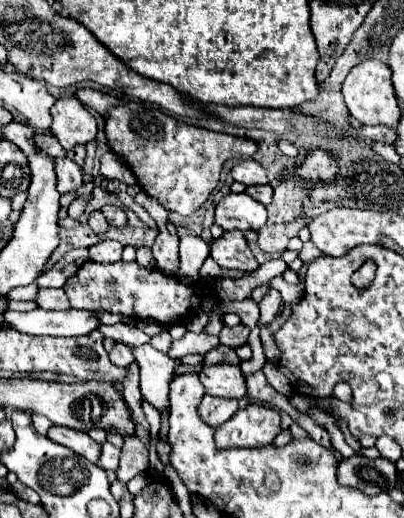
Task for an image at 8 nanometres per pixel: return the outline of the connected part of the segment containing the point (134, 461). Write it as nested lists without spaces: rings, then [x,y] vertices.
[[[134,435],[132,439],[124,439],[122,455],[120,455],[120,465],[116,471],[116,477],[120,481],[130,481],[138,473],[148,471],[148,449],[144,443]]]

